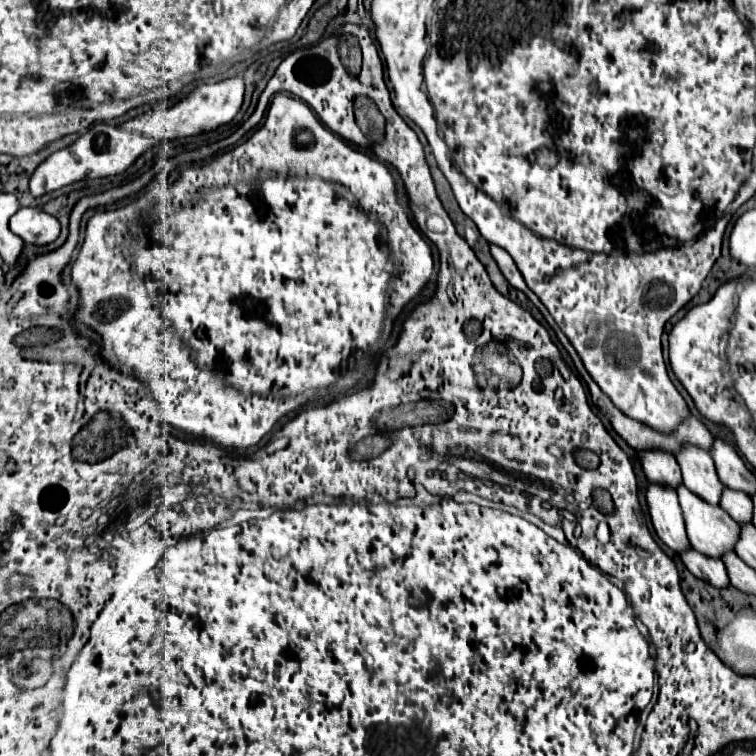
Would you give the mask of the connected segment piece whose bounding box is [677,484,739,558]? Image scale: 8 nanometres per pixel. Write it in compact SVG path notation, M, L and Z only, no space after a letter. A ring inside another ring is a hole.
M683 484L677 486L677 494L691 546L715 558L733 550L739 536L737 522L717 504L705 504L705 500L699 500L697 494L689 492Z

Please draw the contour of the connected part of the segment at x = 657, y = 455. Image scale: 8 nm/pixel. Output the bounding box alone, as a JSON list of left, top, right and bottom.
[639,450,681,486]

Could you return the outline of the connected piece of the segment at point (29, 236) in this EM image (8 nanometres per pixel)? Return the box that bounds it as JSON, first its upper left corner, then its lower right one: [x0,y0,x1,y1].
[9,206,59,246]

